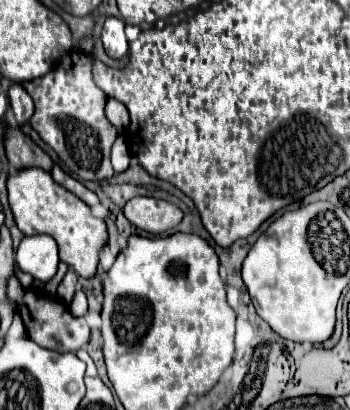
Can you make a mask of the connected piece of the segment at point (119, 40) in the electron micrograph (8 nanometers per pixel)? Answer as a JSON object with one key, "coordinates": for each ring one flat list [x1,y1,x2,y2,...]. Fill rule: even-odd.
{"coordinates":[[107,18,103,32,101,32,101,42,105,46,105,52,119,60,129,52,129,42,125,38,125,24,119,18]]}

